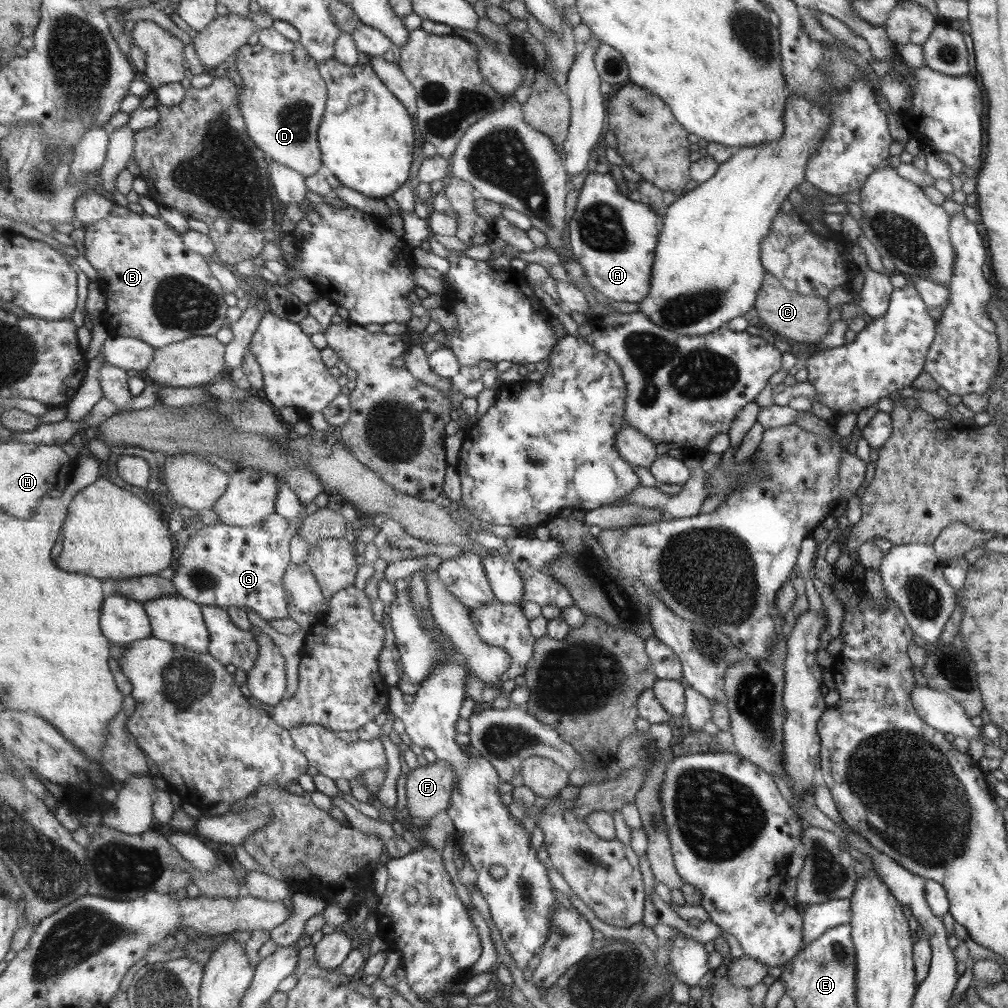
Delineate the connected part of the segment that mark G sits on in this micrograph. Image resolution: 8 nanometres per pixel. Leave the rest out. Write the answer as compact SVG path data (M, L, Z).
M276 512L255 526L233 526L223 523L207 525L190 534L183 552L177 552L177 568L172 578L181 597L201 605L229 610L233 606L251 610L263 620L284 619L287 616L281 576L290 564L287 546L296 533L293 522Z

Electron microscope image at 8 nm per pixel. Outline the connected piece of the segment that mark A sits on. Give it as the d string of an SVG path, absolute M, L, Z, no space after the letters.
M590 170L584 178L579 193L573 197L574 213L569 221L569 244L572 258L580 265L588 284L599 294L616 302L638 304L651 290L652 264L655 262L657 228L655 213L639 202L631 202L617 192L617 186L609 173Z

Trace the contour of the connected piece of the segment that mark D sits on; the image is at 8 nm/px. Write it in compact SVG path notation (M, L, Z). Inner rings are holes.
M297 41L293 50L287 54L272 52L260 42L256 45L245 45L234 56L234 68L242 78L243 88L240 89L240 107L248 125L249 134L272 161L278 162L301 176L311 176L322 167L319 141L316 139L321 115L327 100L327 85L319 74L319 65Z

